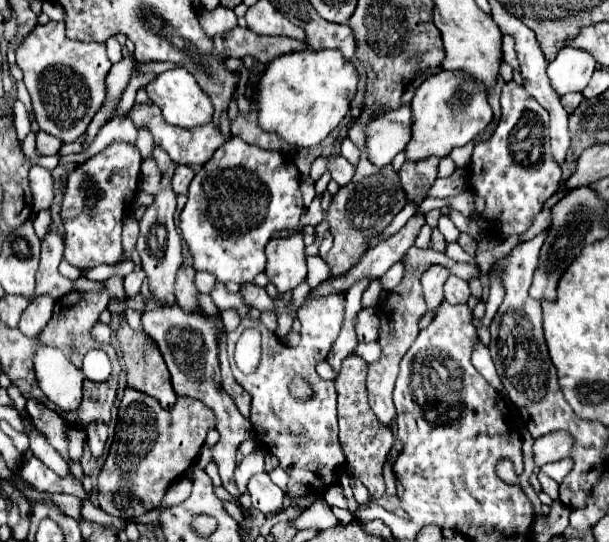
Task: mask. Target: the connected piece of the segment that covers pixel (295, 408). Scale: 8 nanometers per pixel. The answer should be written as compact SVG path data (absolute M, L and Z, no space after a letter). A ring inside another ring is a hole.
M328 294L308 298L308 302L300 310L300 344L298 348L290 348L282 344L262 322L260 318L244 316L240 326L234 332L228 332L226 346L228 358L234 372L236 382L244 386L252 397L249 420L254 426L256 440L264 444L264 448L280 460L280 468L288 474L286 496L302 498L302 496L318 496L326 488L340 484L340 468L346 464L344 452L338 442L337 392L334 381L322 380L316 374L316 362L326 360L332 342L338 338L344 320L344 296ZM244 328L258 328L262 332L262 358L254 374L242 374L234 364L234 340L240 338ZM302 374L310 380L316 396L310 402L298 402L290 396L288 384L290 380Z

